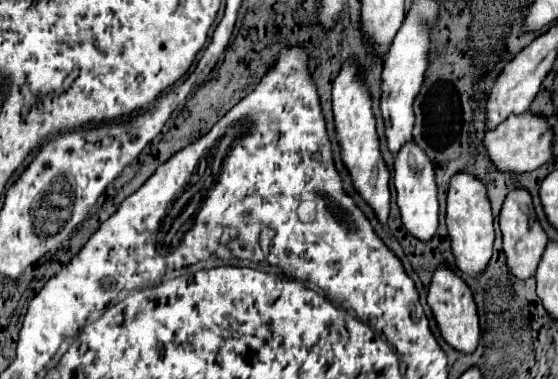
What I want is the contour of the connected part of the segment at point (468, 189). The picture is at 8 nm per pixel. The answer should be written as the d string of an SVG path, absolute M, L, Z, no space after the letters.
M458 171L450 179L448 189L448 211L446 211L446 223L448 233L452 241L452 253L456 257L456 265L460 271L468 275L478 275L484 271L492 257L492 243L494 243L494 227L492 227L492 207L486 197L486 183L480 181L474 173Z

